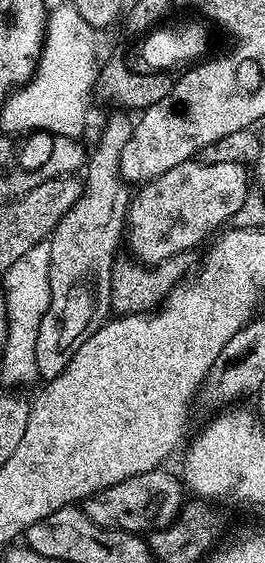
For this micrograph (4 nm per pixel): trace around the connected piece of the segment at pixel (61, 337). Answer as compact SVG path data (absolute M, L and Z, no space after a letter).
M113 114L105 122L101 130L101 139L97 147L92 147L83 170L83 189L81 199L70 208L59 220L59 224L49 235L49 279L51 280L51 300L43 320L39 324L39 332L35 340L35 364L37 378L48 380L58 378L67 368L67 364L75 356L77 347L92 336L100 326L104 326L111 314L111 276L115 265L113 253L117 245L122 245L123 229L127 224L131 190L121 177L121 153L129 137L133 135L134 123L128 122L121 114Z

